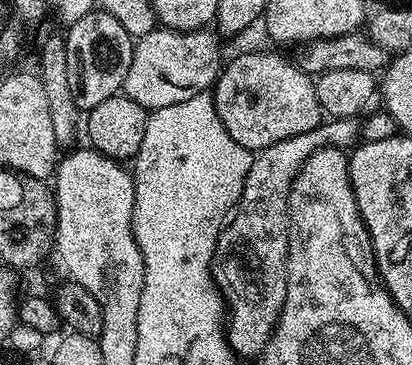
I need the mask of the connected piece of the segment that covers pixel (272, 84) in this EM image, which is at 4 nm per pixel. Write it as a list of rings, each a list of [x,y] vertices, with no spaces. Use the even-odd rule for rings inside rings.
[[[248,51],[245,55],[236,55],[223,64],[219,79],[214,84],[216,112],[226,125],[226,133],[238,145],[250,152],[261,151],[270,145],[278,145],[278,141],[286,141],[286,137],[298,137],[298,133],[310,133],[322,121],[322,112],[318,105],[318,93],[313,76],[297,67],[295,62],[283,59],[280,55],[271,55],[268,51]]]

